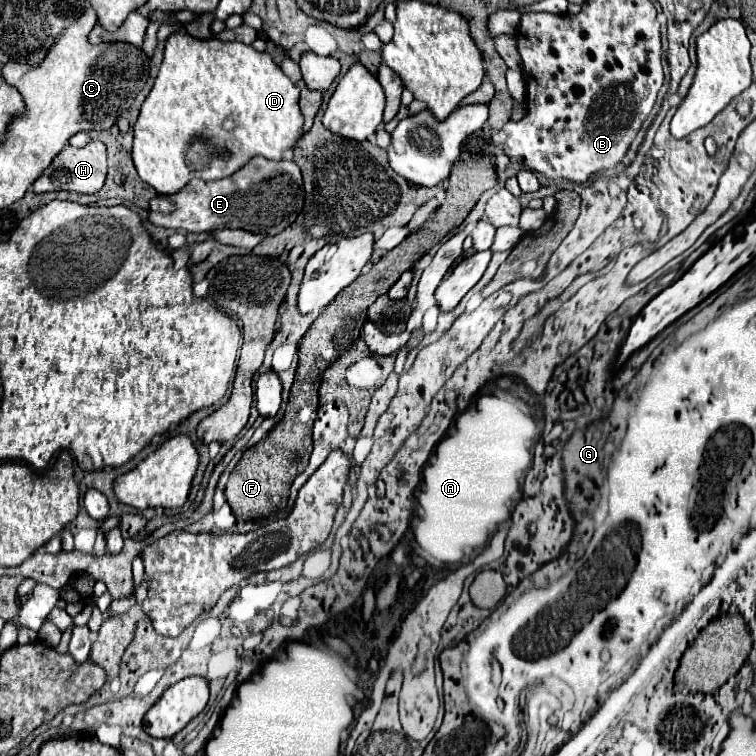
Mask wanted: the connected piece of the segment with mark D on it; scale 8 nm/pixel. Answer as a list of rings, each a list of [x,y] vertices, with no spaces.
[[[181,30],[167,38],[165,58],[155,86],[145,98],[133,128],[133,162],[141,180],[153,186],[159,194],[175,194],[193,178],[227,178],[259,154],[269,160],[281,160],[283,152],[293,148],[303,136],[299,88],[281,72],[269,54],[257,52],[253,46],[221,42],[217,38],[195,40]]]

